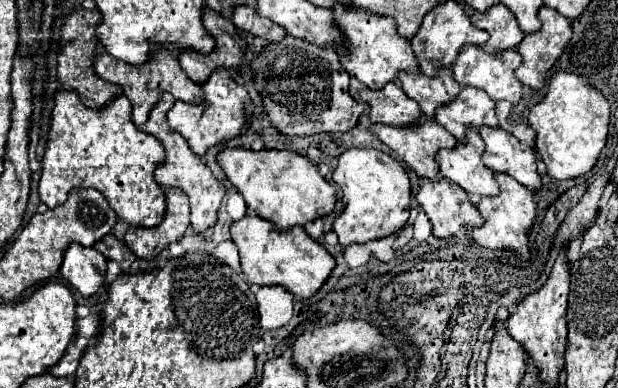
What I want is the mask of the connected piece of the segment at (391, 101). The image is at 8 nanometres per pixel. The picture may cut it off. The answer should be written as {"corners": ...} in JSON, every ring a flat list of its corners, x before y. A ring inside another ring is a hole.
{"corners":[[351,78,351,96,371,106,369,114,363,116,363,122,367,126,375,122,383,122,391,126,409,126,417,122,421,116,419,104,411,100,403,92,403,88,395,82,389,82,379,90,371,90,365,88,359,80]]}

